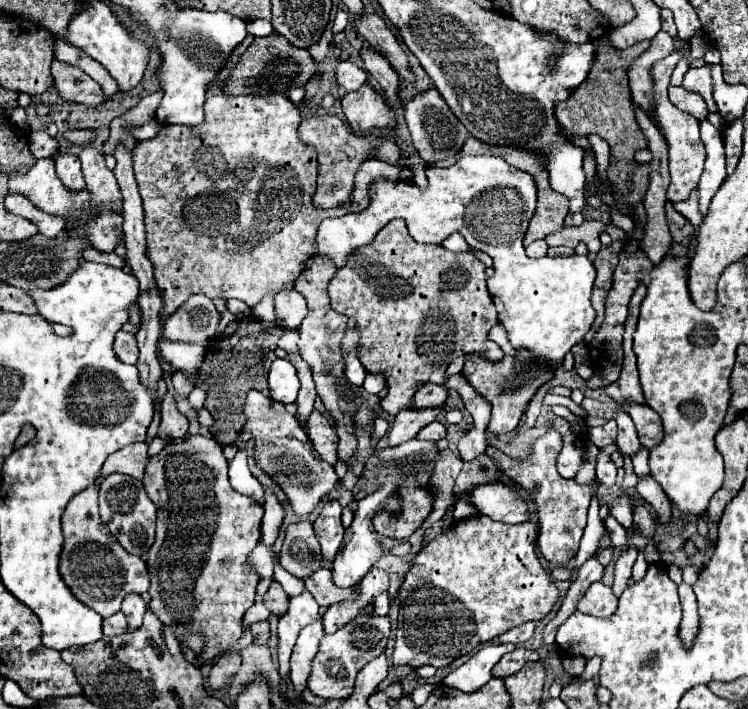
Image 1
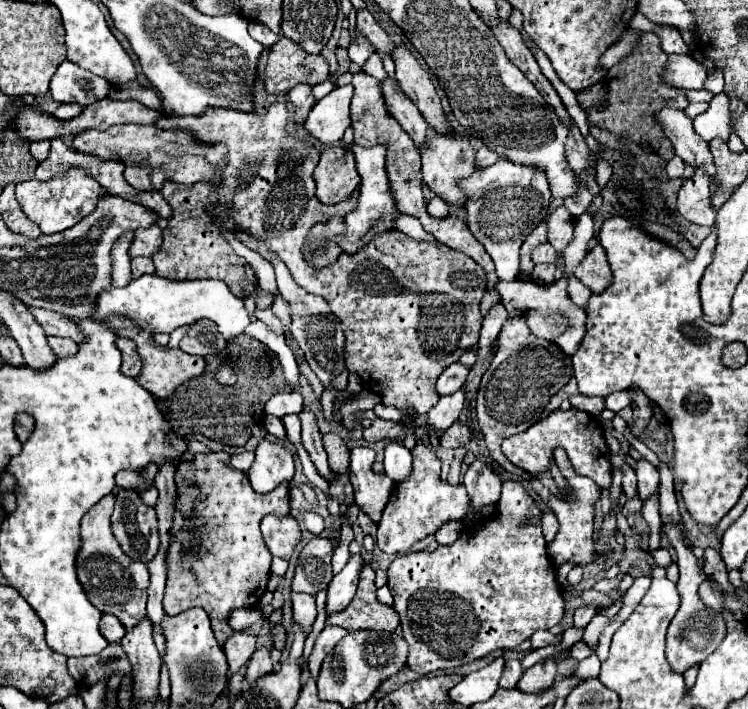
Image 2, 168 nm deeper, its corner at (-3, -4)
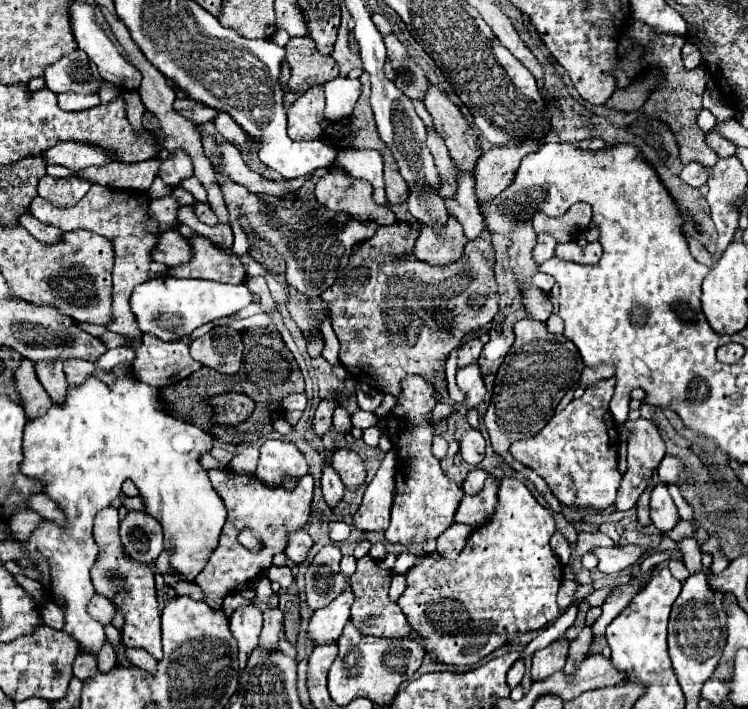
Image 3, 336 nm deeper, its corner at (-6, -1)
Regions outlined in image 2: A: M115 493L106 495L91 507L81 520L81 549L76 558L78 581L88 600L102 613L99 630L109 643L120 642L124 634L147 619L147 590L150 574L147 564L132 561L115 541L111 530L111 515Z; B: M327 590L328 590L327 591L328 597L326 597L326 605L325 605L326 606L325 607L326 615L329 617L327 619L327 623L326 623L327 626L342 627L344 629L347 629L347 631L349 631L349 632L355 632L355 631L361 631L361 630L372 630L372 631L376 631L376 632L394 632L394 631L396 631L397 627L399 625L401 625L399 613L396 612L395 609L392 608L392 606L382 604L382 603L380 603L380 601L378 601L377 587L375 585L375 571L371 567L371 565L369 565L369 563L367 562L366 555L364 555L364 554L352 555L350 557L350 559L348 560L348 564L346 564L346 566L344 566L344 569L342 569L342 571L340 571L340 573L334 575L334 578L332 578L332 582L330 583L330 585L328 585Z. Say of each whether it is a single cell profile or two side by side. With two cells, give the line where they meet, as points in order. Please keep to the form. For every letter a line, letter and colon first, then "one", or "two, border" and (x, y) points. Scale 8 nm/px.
A: two, border (102, 613), (109, 612), (113, 614), (126, 632)
B: two, border (367, 562), (359, 570), (358, 584), (350, 602), (341, 611), (328, 616)

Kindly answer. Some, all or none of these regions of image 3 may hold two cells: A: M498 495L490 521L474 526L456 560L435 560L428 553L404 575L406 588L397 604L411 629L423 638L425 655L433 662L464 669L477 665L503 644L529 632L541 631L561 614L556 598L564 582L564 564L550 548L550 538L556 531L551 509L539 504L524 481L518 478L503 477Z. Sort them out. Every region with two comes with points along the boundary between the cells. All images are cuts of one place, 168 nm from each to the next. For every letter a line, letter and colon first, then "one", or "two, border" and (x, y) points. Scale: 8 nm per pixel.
A: one

